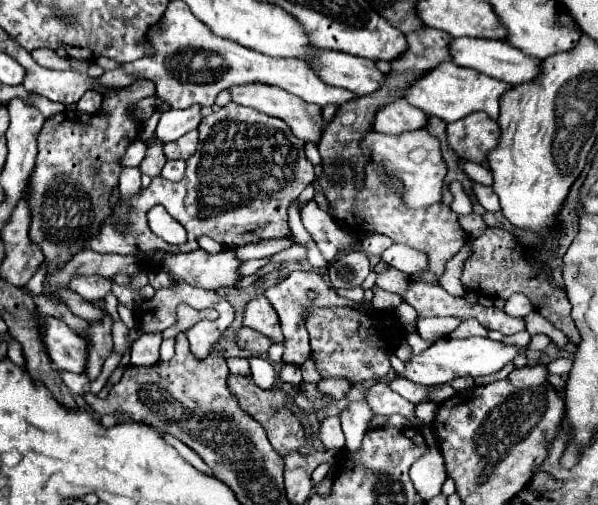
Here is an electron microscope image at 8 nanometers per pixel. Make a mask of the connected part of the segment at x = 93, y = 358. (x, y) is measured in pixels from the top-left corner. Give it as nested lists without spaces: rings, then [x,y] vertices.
[[[105,311],[99,321],[89,321],[89,327],[81,333],[81,339],[87,343],[85,375],[87,375],[89,381],[95,381],[101,375],[103,363],[113,351],[111,327],[113,327],[113,319]]]

